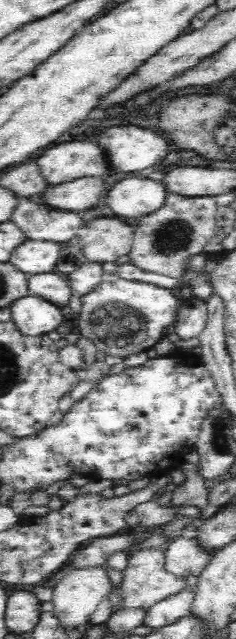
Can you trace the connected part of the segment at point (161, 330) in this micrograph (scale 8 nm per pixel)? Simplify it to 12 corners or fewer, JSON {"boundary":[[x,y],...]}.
{"boundary":[[126,279],[82,296],[76,331],[122,358],[172,331],[169,289]]}

